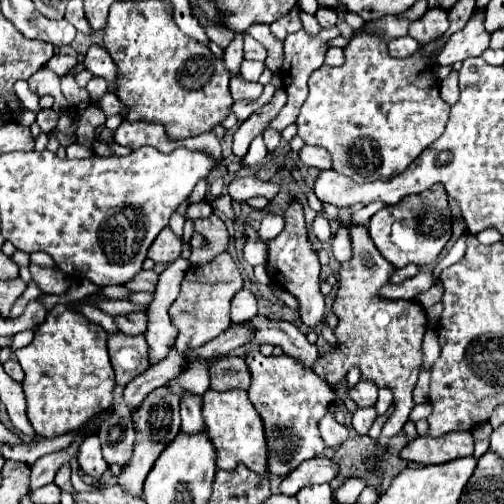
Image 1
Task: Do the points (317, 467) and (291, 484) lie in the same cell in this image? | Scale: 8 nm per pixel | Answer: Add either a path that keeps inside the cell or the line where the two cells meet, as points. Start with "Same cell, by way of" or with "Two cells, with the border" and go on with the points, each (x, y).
Same cell, by way of (303, 475)

